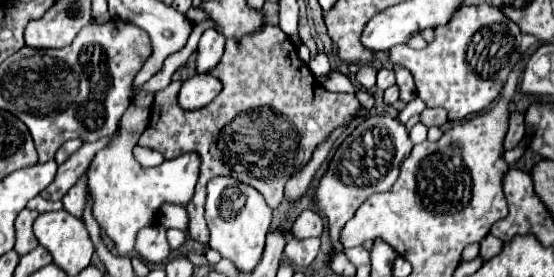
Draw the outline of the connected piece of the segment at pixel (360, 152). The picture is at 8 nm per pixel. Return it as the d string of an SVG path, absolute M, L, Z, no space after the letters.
M368 116L354 132L336 148L332 160L328 162L326 174L320 178L314 190L314 204L326 216L328 236L334 252L344 252L340 242L340 232L344 224L354 216L360 204L376 192L388 192L398 178L402 162L412 152L412 142L408 138L406 126L390 116Z

